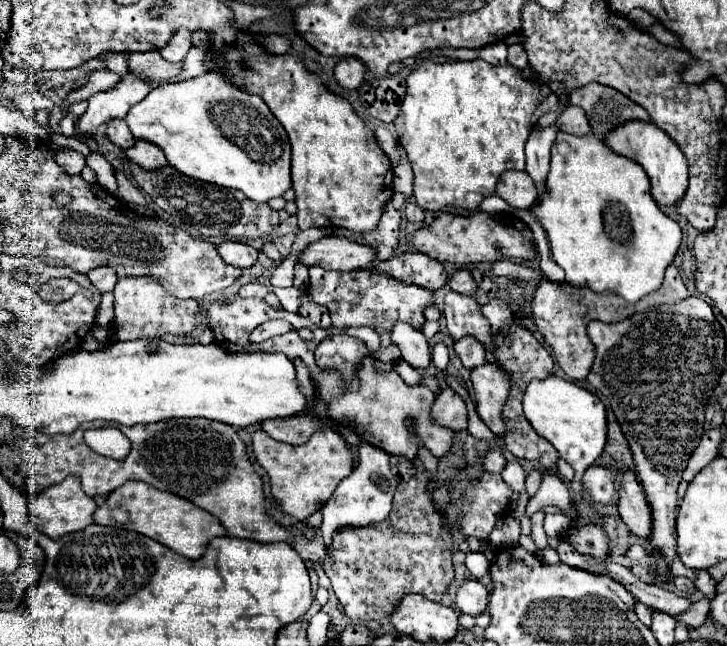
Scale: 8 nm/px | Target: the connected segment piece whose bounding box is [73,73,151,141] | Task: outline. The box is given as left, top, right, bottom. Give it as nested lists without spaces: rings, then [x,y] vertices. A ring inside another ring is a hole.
[[[123,75],[121,81],[105,93],[95,93],[89,97],[89,109],[75,121],[73,137],[83,141],[83,135],[93,137],[93,131],[107,119],[125,117],[131,105],[139,103],[151,91],[151,83],[141,81],[141,77]]]

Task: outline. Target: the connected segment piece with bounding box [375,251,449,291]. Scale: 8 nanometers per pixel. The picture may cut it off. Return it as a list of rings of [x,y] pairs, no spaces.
[[[407,251],[387,261],[381,261],[375,265],[375,271],[387,273],[399,281],[413,281],[415,285],[425,285],[425,289],[435,289],[435,291],[449,281],[443,263],[417,251]]]

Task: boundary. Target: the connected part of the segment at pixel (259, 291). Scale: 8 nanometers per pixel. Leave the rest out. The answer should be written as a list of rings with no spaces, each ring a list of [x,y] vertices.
[[[254,282],[243,285],[239,289],[238,293],[243,298],[255,297],[255,298],[264,299],[266,295],[269,293],[269,290],[265,285],[262,285],[258,282]]]

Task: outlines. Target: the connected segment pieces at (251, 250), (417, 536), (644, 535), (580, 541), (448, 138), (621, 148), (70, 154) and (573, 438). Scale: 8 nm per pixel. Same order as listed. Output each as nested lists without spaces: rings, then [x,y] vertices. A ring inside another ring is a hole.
[[[223,241],[217,251],[223,257],[223,261],[227,261],[229,265],[239,267],[239,269],[255,265],[257,253],[259,253],[255,247],[251,247],[247,243],[239,243],[239,241]]]
[[[417,473],[405,485],[399,485],[393,497],[393,511],[381,523],[369,527],[343,527],[335,533],[331,547],[327,549],[327,557],[323,569],[331,579],[333,591],[345,609],[345,613],[355,623],[365,621],[381,621],[391,617],[401,597],[409,593],[417,593],[427,597],[429,601],[441,601],[453,579],[453,561],[451,561],[451,535],[445,527],[445,519],[441,509],[433,501],[433,489],[429,489],[429,477],[425,473]]]
[[[625,473],[619,489],[619,513],[629,531],[641,539],[649,539],[653,531],[653,511],[647,503],[643,487],[637,483],[635,475]]]
[[[585,525],[585,527],[577,529],[577,531],[575,529],[567,529],[565,539],[579,553],[593,555],[593,557],[599,557],[599,559],[607,557],[607,547],[609,547],[607,533],[601,527],[597,527],[597,525]]]
[[[473,59],[473,61],[447,61],[447,63],[433,63],[433,61],[427,61],[423,63],[419,69],[415,69],[409,77],[407,77],[407,95],[403,99],[403,105],[401,105],[401,111],[397,115],[397,119],[393,121],[395,123],[395,129],[399,133],[399,141],[403,145],[403,149],[407,151],[407,157],[413,165],[413,173],[415,173],[415,181],[413,181],[413,197],[415,197],[415,203],[425,209],[425,211],[441,211],[445,207],[461,207],[465,211],[477,211],[481,201],[489,195],[495,193],[495,185],[499,181],[499,175],[507,169],[525,169],[525,153],[523,153],[523,147],[525,147],[525,141],[533,129],[533,125],[537,123],[537,111],[541,107],[541,115],[545,111],[551,111],[557,107],[557,95],[541,81],[531,81],[531,79],[523,79],[519,75],[519,71],[511,65],[505,65],[505,67],[497,67],[497,65],[491,65],[483,59]]]
[[[627,121],[605,135],[605,145],[617,155],[633,159],[645,169],[651,181],[651,195],[659,205],[675,205],[675,201],[683,197],[687,189],[687,159],[677,143],[663,129],[655,127],[653,121]]]
[[[63,149],[55,153],[57,165],[67,173],[67,175],[79,175],[81,169],[85,167],[85,157],[73,149]]]
[[[551,375],[527,385],[523,411],[533,429],[551,441],[551,445],[559,451],[559,457],[575,469],[577,477],[581,477],[581,473],[601,457],[607,443],[607,411],[605,403],[593,391]]]

